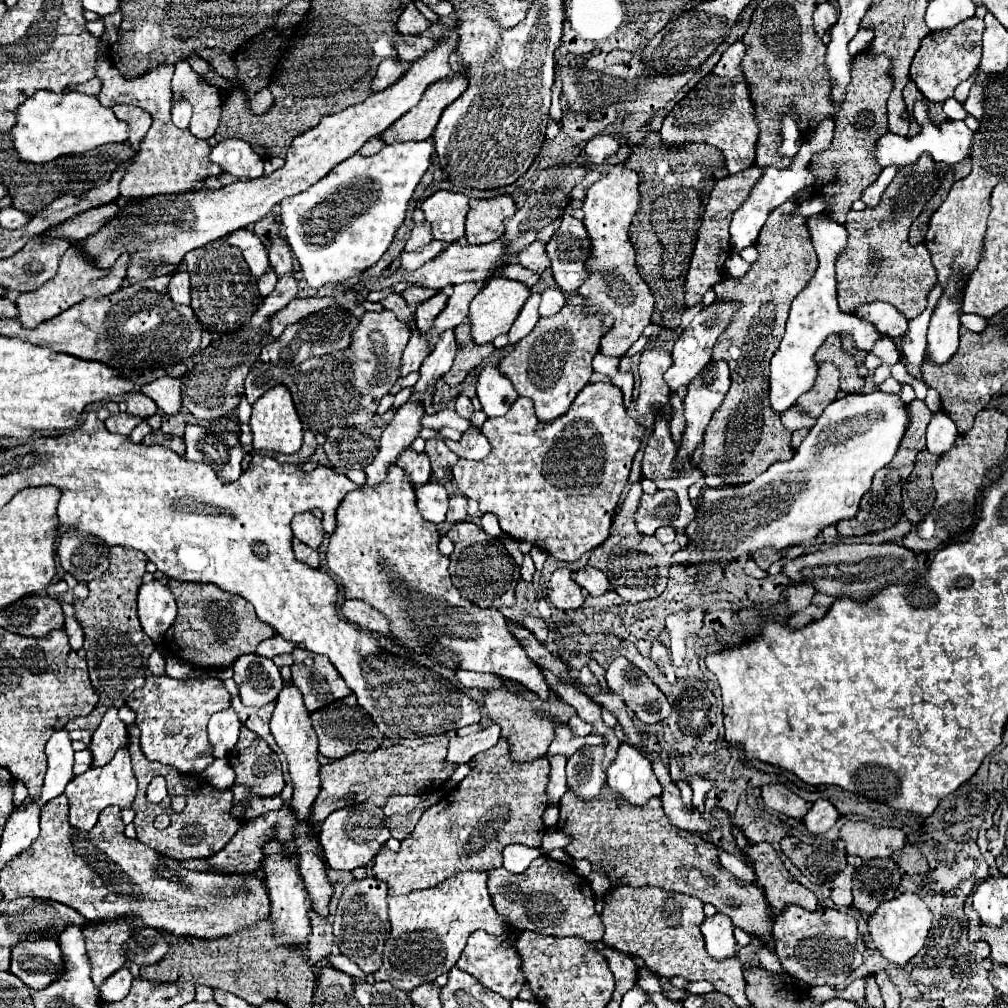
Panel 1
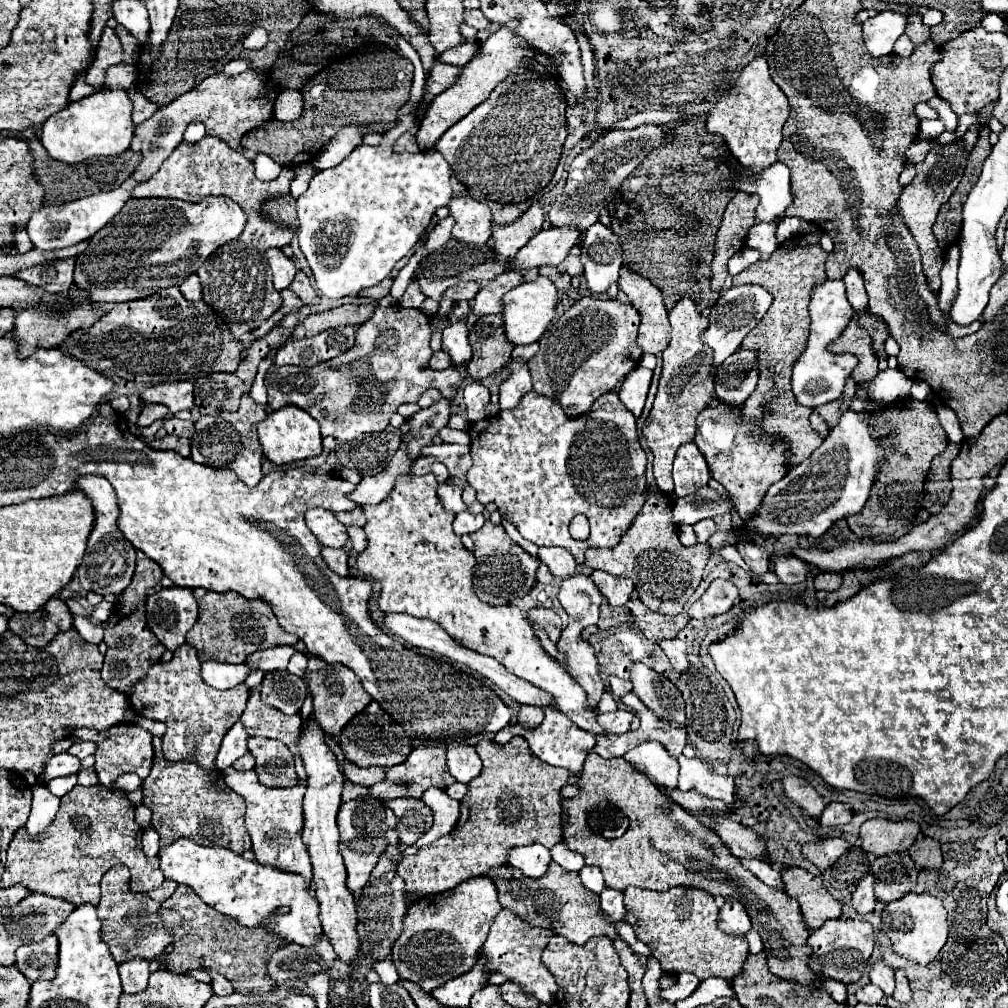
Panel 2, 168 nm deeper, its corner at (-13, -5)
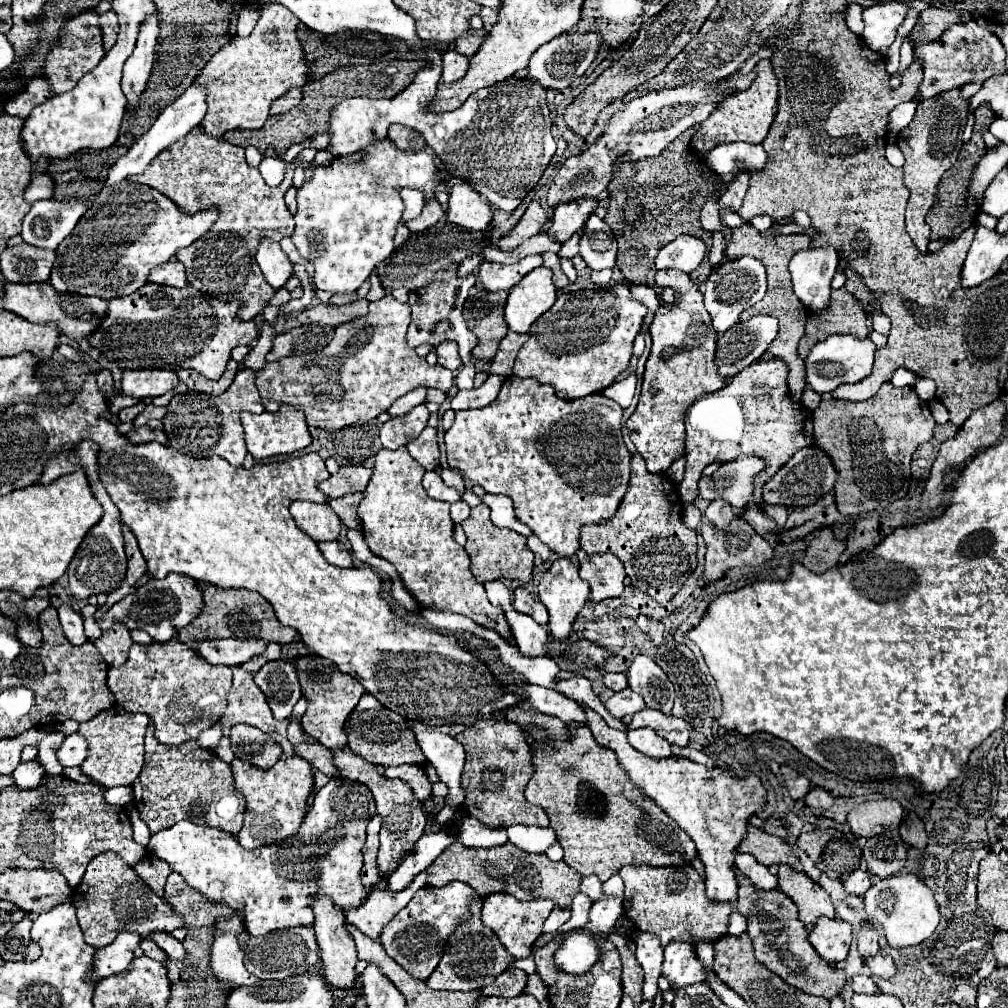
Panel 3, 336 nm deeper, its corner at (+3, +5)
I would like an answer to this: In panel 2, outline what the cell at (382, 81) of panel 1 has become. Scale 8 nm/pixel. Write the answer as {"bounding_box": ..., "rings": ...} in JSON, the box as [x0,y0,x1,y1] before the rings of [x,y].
{"bounding_box":[426,61,462,97],"rings":[[[436,61],[434,63],[434,69],[430,71],[430,77],[426,81],[426,93],[432,95],[432,97],[438,95],[438,93],[442,93],[444,89],[452,87],[458,81],[460,73],[462,73],[460,67],[454,67],[454,65]]]}

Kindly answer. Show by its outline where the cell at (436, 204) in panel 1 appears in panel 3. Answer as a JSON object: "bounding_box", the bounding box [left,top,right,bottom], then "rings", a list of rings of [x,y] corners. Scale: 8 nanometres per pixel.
{"bounding_box":[448,185,492,231],"rings":[[[452,185],[448,199],[448,221],[470,231],[484,231],[492,221],[492,209],[470,185]]]}

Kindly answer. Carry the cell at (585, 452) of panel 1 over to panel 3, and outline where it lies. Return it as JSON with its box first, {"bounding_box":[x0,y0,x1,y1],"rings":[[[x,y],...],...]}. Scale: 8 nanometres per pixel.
{"bounding_box":[444,375,632,557],"rings":[[[510,375],[490,405],[482,409],[456,411],[454,425],[444,435],[448,465],[472,485],[480,485],[488,493],[510,497],[514,501],[516,519],[528,525],[554,553],[570,557],[578,551],[580,527],[612,519],[622,495],[628,491],[632,455],[622,441],[620,421],[622,407],[602,393],[566,401],[558,399],[548,385]]]}

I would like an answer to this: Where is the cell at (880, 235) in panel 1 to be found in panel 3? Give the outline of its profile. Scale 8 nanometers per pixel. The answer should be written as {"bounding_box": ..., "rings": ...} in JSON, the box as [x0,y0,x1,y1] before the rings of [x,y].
{"bounding_box":[898,89,968,255],"rings":[[[952,89],[952,91],[946,91],[940,99],[920,101],[910,125],[898,133],[898,147],[906,157],[906,163],[902,167],[904,185],[910,191],[910,199],[906,207],[906,231],[922,255],[926,255],[926,247],[930,241],[930,227],[926,225],[924,217],[934,205],[936,185],[940,177],[958,159],[960,147],[964,143],[962,129],[966,125],[966,115],[968,115],[968,99],[962,99],[960,91]]]}

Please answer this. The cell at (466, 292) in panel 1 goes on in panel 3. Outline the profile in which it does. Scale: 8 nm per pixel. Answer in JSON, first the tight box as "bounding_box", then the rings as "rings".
{"bounding_box":[478,255,542,291],"rings":[[[530,255],[520,259],[514,265],[500,265],[500,263],[488,263],[484,261],[480,265],[478,279],[484,285],[484,291],[508,291],[514,287],[528,271],[542,265],[540,255]]]}

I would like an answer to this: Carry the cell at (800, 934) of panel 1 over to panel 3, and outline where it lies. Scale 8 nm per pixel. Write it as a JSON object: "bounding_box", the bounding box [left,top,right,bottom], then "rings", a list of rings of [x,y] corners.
{"bounding_box":[808,917,854,963],"rings":[[[820,917],[816,925],[810,929],[808,941],[824,961],[838,963],[838,961],[844,961],[848,955],[852,929],[854,927],[848,921]]]}

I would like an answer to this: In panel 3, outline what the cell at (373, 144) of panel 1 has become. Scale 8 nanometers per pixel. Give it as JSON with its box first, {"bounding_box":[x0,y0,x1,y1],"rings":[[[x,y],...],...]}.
{"bounding_box":[388,125,426,151],"rings":[[[392,125],[392,127],[388,129],[388,137],[390,137],[400,149],[418,151],[418,149],[424,149],[424,147],[426,147],[424,139],[422,139],[416,131],[412,131],[412,129],[408,129],[408,127]]]}

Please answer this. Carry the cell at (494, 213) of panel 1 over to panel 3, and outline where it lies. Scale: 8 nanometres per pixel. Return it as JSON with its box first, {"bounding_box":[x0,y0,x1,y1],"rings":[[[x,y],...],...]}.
{"bounding_box":[496,201,548,251],"rings":[[[532,201],[528,205],[526,213],[522,215],[522,219],[514,225],[514,229],[510,229],[510,233],[506,233],[504,237],[500,237],[496,241],[496,247],[500,247],[502,251],[512,251],[514,247],[518,247],[528,237],[540,233],[542,227],[546,225],[546,221],[548,221],[548,215],[544,213],[544,209],[536,201]]]}

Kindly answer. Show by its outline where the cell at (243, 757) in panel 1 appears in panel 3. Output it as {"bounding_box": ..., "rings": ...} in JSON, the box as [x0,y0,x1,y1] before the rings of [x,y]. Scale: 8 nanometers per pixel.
{"bounding_box":[230,725,282,771],"rings":[[[234,725],[230,729],[230,739],[238,759],[256,765],[258,769],[264,771],[270,769],[276,763],[276,759],[280,759],[282,755],[280,745],[270,735],[250,725]]]}

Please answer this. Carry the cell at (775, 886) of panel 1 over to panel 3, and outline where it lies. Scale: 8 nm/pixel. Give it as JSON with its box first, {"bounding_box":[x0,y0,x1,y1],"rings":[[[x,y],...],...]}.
{"bounding_box":[778,865,834,927],"rings":[[[780,865],[778,887],[796,903],[798,917],[806,927],[814,927],[816,919],[822,915],[834,917],[834,905],[830,895],[806,873],[794,871],[788,865]]]}

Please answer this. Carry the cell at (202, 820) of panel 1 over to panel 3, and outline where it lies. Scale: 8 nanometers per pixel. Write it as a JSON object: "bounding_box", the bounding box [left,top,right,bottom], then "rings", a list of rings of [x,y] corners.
{"bounding_box":[132,721,244,835],"rings":[[[152,721],[146,729],[146,755],[144,755],[144,767],[140,771],[140,777],[132,785],[134,791],[134,805],[140,813],[140,819],[150,827],[150,833],[162,831],[164,827],[170,827],[178,821],[192,821],[202,827],[216,827],[224,833],[236,835],[242,829],[242,815],[244,815],[244,797],[236,795],[234,781],[230,773],[230,765],[220,761],[214,751],[200,749],[196,741],[176,745],[176,747],[164,747],[156,741],[152,733]]]}

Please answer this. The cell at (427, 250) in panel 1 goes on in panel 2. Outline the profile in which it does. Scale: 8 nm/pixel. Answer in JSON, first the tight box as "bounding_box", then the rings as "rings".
{"bounding_box":[398,281,426,307],"rings":[[[414,281],[414,283],[410,283],[410,285],[408,285],[406,293],[400,297],[400,301],[398,301],[398,303],[400,303],[400,305],[404,305],[404,307],[420,307],[424,299],[426,299],[426,297],[420,293],[418,283]]]}

